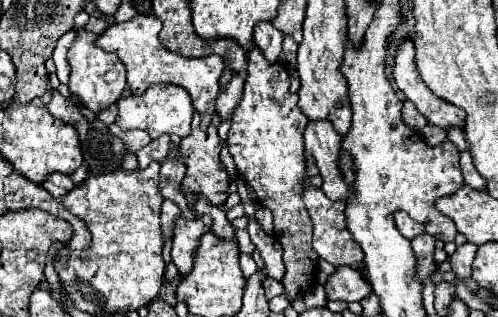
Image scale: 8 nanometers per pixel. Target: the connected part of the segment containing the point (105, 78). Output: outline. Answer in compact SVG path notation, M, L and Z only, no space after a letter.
M82 29L78 33L78 39L76 43L72 45L70 53L68 53L68 61L72 65L72 71L70 71L70 79L68 79L68 89L74 97L78 97L90 111L98 113L106 107L110 107L112 103L116 103L126 87L126 69L124 65L120 63L118 55L114 53L108 53L100 47L94 45L94 39L96 35Z

